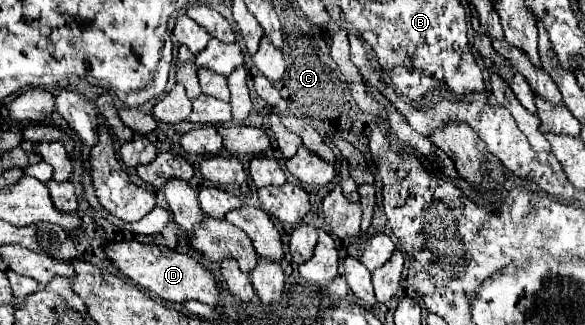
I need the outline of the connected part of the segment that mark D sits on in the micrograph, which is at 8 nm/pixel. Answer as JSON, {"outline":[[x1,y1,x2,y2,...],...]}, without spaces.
{"outline":[[138,240,108,242,104,246,104,252,106,252,104,258,112,262,126,278,130,278,140,288,160,296,162,300,168,300,172,304,174,302,182,304,192,298,208,306,220,304,220,290,218,290,218,284,214,282,214,276,188,254,180,254,176,250,158,246,158,244,140,244]]}

